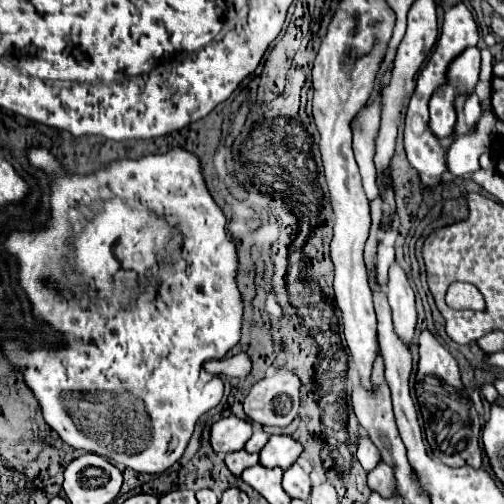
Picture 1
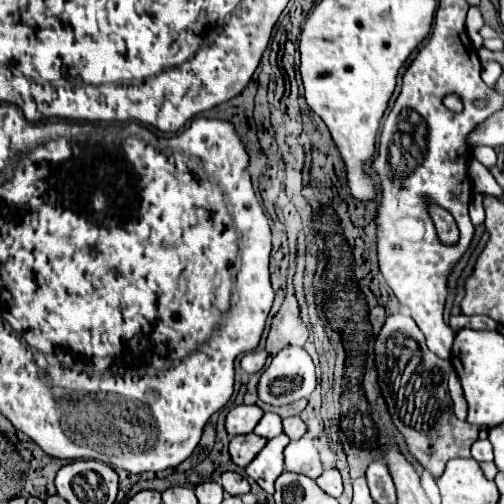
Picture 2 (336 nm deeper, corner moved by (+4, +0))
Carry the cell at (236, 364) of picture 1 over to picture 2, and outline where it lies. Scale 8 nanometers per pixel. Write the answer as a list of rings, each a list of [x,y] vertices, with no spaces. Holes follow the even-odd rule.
[[[249,351],[249,353],[245,353],[245,355],[241,357],[239,365],[241,365],[241,369],[243,369],[245,373],[257,373],[257,371],[263,369],[265,359],[267,359],[267,353],[265,353],[265,351]]]

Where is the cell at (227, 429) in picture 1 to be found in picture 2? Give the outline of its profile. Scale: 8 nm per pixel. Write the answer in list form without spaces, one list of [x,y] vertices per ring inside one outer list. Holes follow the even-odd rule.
[[[237,405],[231,409],[225,417],[225,429],[229,437],[235,435],[247,435],[255,429],[259,419],[263,417],[263,411],[257,405]]]

